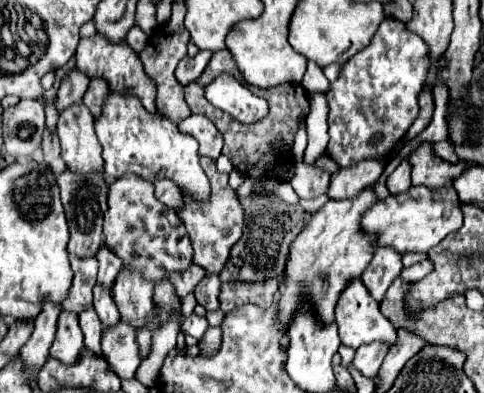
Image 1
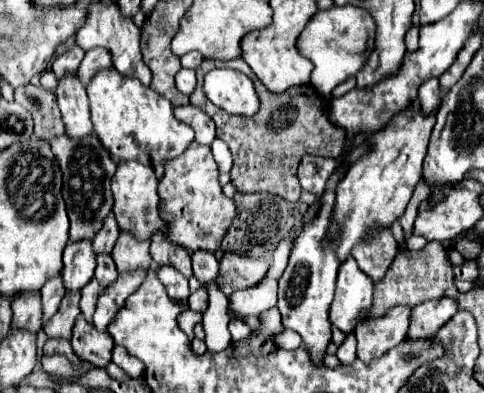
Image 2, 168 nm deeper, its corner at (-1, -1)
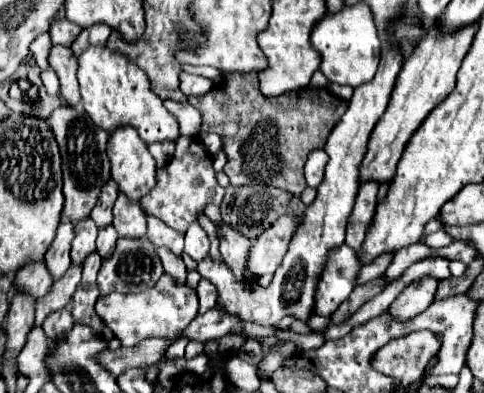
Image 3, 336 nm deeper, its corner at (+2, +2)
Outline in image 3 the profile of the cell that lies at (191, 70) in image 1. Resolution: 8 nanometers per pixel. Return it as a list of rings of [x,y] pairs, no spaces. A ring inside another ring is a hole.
[[[187,72],[181,74],[181,90],[183,90],[187,96],[203,96],[203,94],[207,94],[211,88],[213,88],[211,80],[207,80],[207,78],[203,78],[203,76],[193,76],[193,74],[187,74]]]

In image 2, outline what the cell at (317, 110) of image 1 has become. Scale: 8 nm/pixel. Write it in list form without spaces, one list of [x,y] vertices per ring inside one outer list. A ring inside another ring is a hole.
[[[332,5],[330,9],[316,11],[316,15],[308,21],[308,25],[296,41],[296,47],[298,53],[312,61],[314,71],[310,83],[326,101],[330,101],[332,89],[338,83],[346,81],[350,75],[356,75],[356,69],[364,65],[364,57],[368,57],[368,49],[372,49],[374,45],[374,33],[376,21],[372,13],[356,5]]]

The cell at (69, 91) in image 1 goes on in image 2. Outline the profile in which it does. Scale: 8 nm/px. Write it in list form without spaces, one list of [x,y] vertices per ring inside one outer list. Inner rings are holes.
[[[74,45],[70,51],[66,51],[64,55],[56,57],[56,59],[52,61],[52,71],[54,71],[54,75],[58,77],[58,81],[64,79],[68,73],[76,75],[82,59],[84,59],[84,51],[82,51],[80,47],[76,47],[76,45]]]

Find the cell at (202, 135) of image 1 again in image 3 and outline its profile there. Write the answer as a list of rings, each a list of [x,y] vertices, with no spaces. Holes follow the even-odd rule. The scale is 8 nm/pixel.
[[[165,100],[163,104],[177,118],[179,130],[183,136],[195,136],[197,134],[199,126],[201,126],[201,114],[197,108],[193,108],[189,102],[175,102],[175,100]]]

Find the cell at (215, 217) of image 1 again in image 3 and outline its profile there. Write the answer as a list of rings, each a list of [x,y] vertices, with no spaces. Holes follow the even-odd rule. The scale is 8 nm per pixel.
[[[179,136],[173,158],[165,166],[157,168],[157,184],[149,194],[139,200],[139,204],[147,214],[163,220],[169,228],[185,232],[187,226],[197,220],[197,214],[207,204],[221,204],[223,194],[225,190],[217,184],[211,156],[205,152],[205,148],[197,142],[197,138]]]

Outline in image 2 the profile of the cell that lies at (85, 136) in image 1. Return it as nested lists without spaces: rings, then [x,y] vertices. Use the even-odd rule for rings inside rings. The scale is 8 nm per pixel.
[[[64,77],[56,89],[58,105],[62,111],[62,121],[66,127],[66,135],[70,139],[82,139],[92,133],[90,121],[90,105],[84,85],[80,85],[78,77]]]

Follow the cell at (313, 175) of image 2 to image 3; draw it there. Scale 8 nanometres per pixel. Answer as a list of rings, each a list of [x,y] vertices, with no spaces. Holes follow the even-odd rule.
[[[315,150],[313,154],[309,154],[309,160],[305,164],[305,178],[307,178],[307,186],[317,188],[323,180],[323,170],[327,164],[329,156],[325,154],[325,150]]]

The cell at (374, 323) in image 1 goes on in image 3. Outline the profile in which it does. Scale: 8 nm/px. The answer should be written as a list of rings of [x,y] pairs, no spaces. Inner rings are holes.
[[[341,244],[329,252],[327,264],[319,274],[315,288],[315,312],[319,316],[331,316],[341,302],[349,298],[359,274],[357,254],[347,244]]]

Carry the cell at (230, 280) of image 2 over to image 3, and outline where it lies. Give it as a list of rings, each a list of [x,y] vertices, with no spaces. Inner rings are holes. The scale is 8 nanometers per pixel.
[[[227,228],[227,230],[217,230],[219,238],[219,252],[225,260],[225,264],[237,274],[241,282],[245,282],[245,254],[249,254],[249,238],[245,238],[239,230]]]

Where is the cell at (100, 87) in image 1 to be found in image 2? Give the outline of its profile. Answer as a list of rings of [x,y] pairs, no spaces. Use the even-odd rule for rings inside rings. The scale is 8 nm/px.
[[[92,49],[86,53],[84,61],[80,63],[78,69],[78,79],[82,85],[88,85],[92,81],[92,77],[102,71],[102,69],[112,69],[112,57],[106,49]]]

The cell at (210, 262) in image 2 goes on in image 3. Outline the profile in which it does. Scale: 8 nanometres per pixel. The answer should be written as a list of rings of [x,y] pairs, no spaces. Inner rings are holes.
[[[193,222],[185,232],[185,252],[189,252],[197,262],[209,254],[209,236],[197,222]]]

